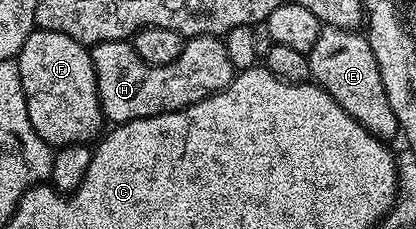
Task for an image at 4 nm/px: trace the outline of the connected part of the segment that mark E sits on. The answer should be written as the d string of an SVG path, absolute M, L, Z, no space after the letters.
M325 27L320 36L316 36L316 44L312 44L308 57L311 79L328 91L332 100L336 100L352 120L383 140L390 140L393 134L399 133L392 104L388 104L388 92L384 92L384 80L380 80L380 68L376 68L376 56L365 33Z

